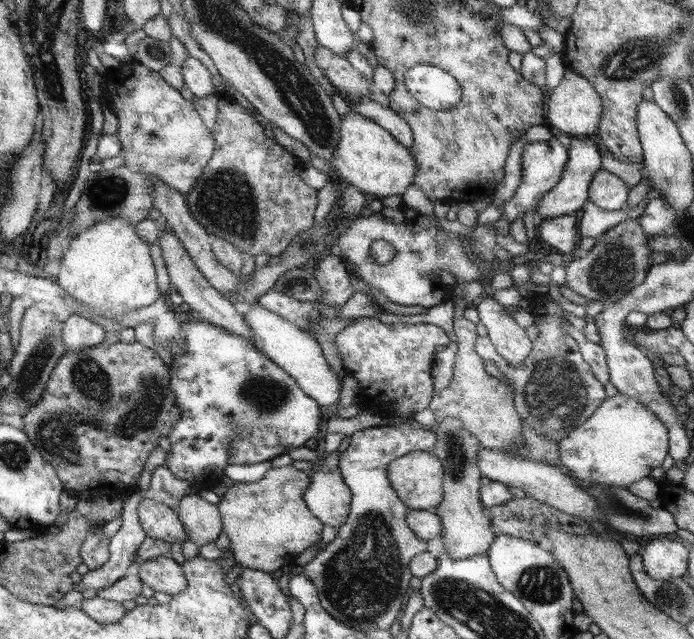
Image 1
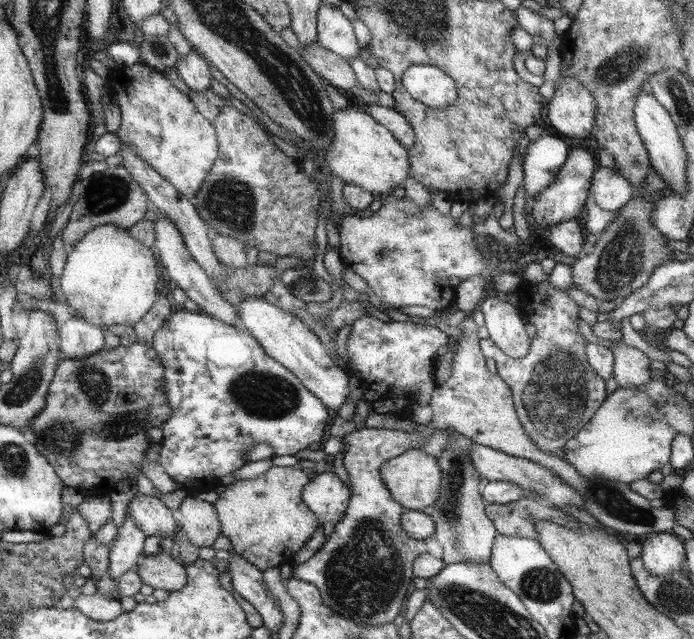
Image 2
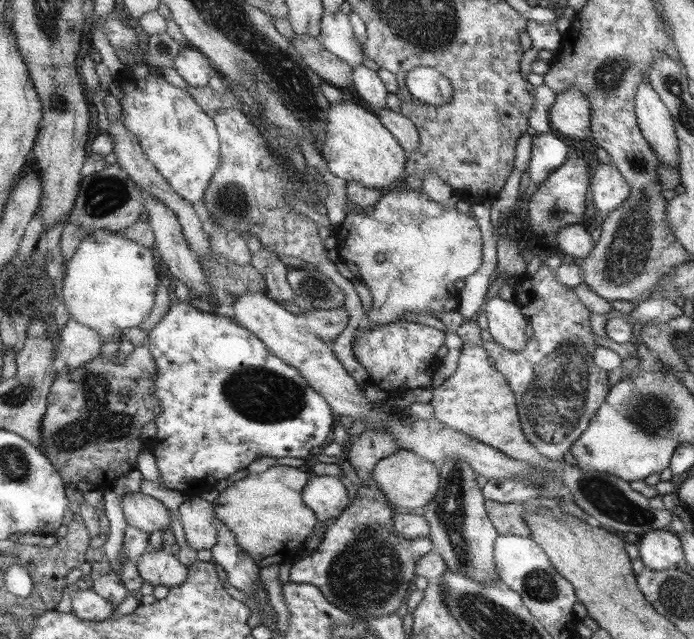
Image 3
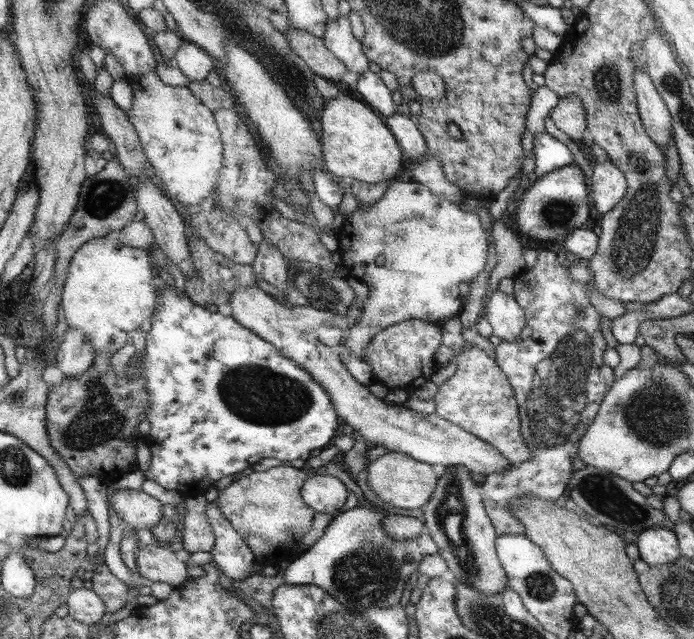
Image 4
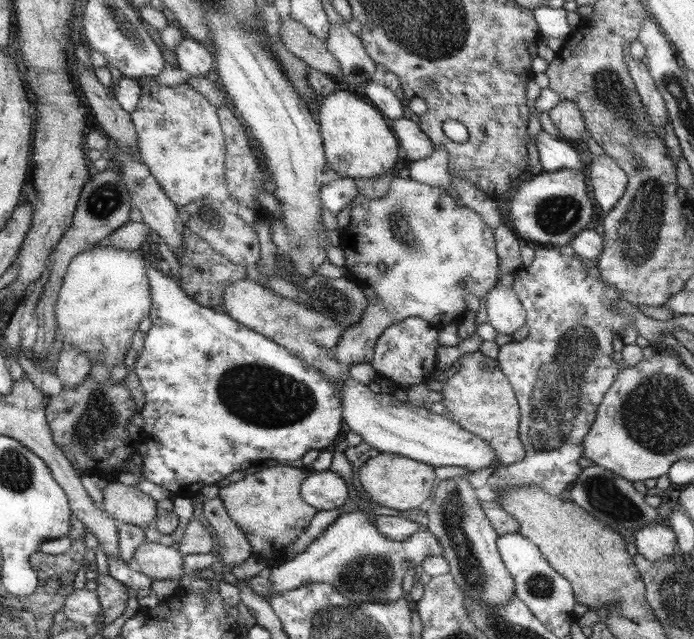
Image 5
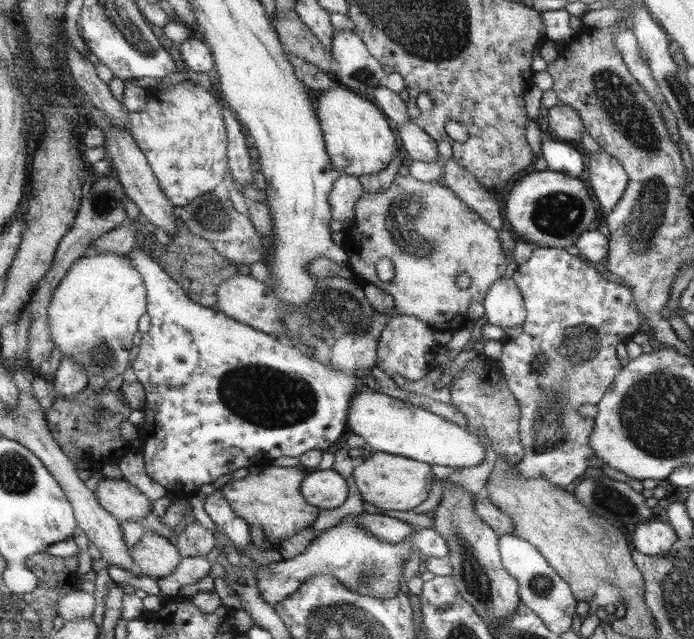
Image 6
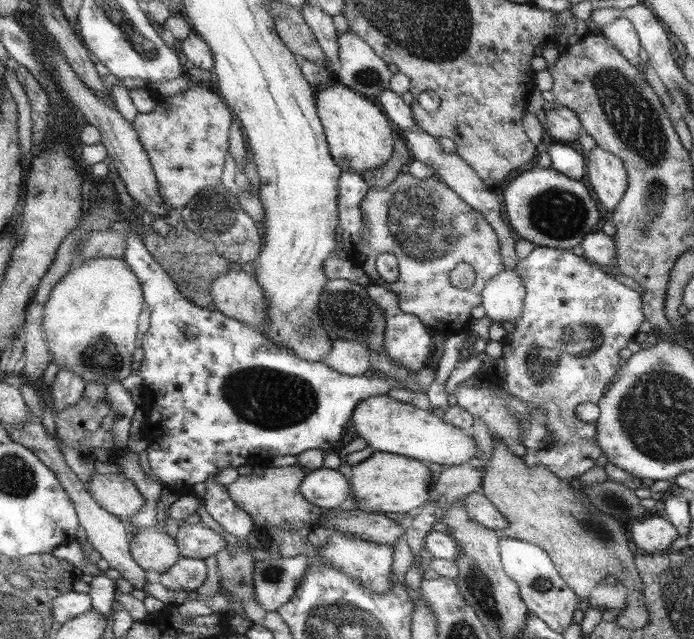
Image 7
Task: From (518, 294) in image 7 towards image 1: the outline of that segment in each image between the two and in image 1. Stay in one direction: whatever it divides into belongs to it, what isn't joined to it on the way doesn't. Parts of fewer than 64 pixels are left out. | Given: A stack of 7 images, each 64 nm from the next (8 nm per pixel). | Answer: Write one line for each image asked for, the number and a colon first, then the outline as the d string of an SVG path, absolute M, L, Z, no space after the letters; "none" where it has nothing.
1: M485 298L477 304L479 322L487 328L487 338L495 346L497 354L511 366L521 364L531 352L531 340L525 336L525 328L521 328L513 312L501 306L495 298Z
2: M489 296L479 304L479 310L485 318L485 328L489 332L489 340L507 356L523 358L529 352L529 342L521 320L521 308L511 306L509 302L501 302L495 296Z
3: M493 290L483 306L483 312L487 316L487 332L493 336L497 346L507 350L521 350L527 344L529 338L523 334L523 328L529 322L513 300L503 300Z
4: M491 286L489 298L485 300L485 320L493 328L493 336L511 344L517 340L521 328L527 324L523 308L517 304L513 294L503 294L499 288Z
5: M497 284L491 288L485 296L485 314L487 324L499 334L513 334L527 322L527 310L521 306L513 286Z
6: M501 276L499 282L493 282L481 306L485 308L487 324L497 324L503 330L511 326L521 326L525 322L527 310L523 308L523 294L519 292L513 276Z

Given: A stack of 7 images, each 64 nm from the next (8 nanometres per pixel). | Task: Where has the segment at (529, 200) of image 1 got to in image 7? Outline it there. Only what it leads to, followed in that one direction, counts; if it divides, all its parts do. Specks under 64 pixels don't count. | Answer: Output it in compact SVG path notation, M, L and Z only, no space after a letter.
M547 142L543 146L551 158L551 168L565 174L567 178L573 178L577 182L583 180L585 166L583 166L583 152L575 148L573 144L557 144L557 142Z

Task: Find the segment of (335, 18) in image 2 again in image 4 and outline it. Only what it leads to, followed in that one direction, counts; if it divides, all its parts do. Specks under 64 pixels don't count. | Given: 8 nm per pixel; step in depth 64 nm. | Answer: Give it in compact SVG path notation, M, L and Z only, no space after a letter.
M347 18L329 20L321 40L325 42L327 50L331 50L331 54L335 54L335 58L339 58L339 62L347 68L347 72L357 74L359 80L363 78L363 74L369 74L371 60L367 58L367 54L363 50L363 42L355 40L351 36Z

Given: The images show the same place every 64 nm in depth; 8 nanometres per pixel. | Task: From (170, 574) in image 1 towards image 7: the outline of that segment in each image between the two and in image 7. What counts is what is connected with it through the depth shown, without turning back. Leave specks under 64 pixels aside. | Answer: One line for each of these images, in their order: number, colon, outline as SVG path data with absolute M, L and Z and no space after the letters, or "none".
2: M169 552L141 556L135 564L143 584L161 590L181 590L187 584L187 570L179 560L173 560Z
3: M147 546L147 550L135 560L135 566L139 576L153 586L175 588L189 578L189 570L179 564L179 558L169 550L153 550Z
4: M147 544L135 552L137 572L151 582L163 582L171 586L181 586L189 578L187 564L177 560L177 556L163 544Z
5: M143 542L131 554L131 558L139 564L139 572L155 580L171 580L183 576L183 552L175 550L167 544Z
6: M149 530L135 542L133 548L129 548L129 552L143 578L173 574L179 562L183 562L183 556L179 556L179 548L175 548L171 538L157 536Z
7: M161 524L157 528L139 528L131 536L129 552L143 570L155 570L159 574L167 572L181 558L175 536L169 536Z

